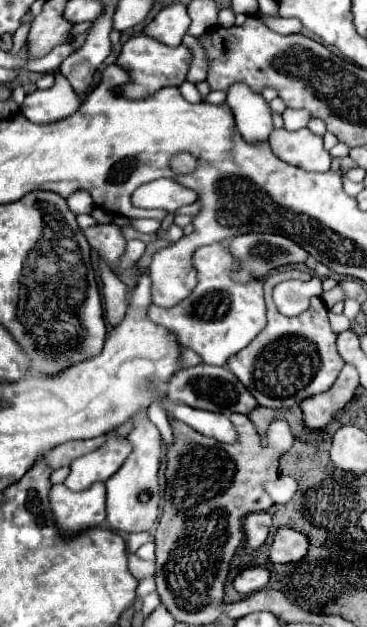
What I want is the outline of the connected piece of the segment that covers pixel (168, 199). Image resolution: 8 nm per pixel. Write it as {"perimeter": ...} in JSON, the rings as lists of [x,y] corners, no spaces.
{"perimeter":[[[158,179],[150,181],[146,185],[140,185],[132,193],[134,207],[146,207],[146,209],[162,209],[166,211],[166,217],[162,221],[162,229],[174,223],[174,215],[180,207],[190,205],[196,201],[196,193],[174,179]]]}

